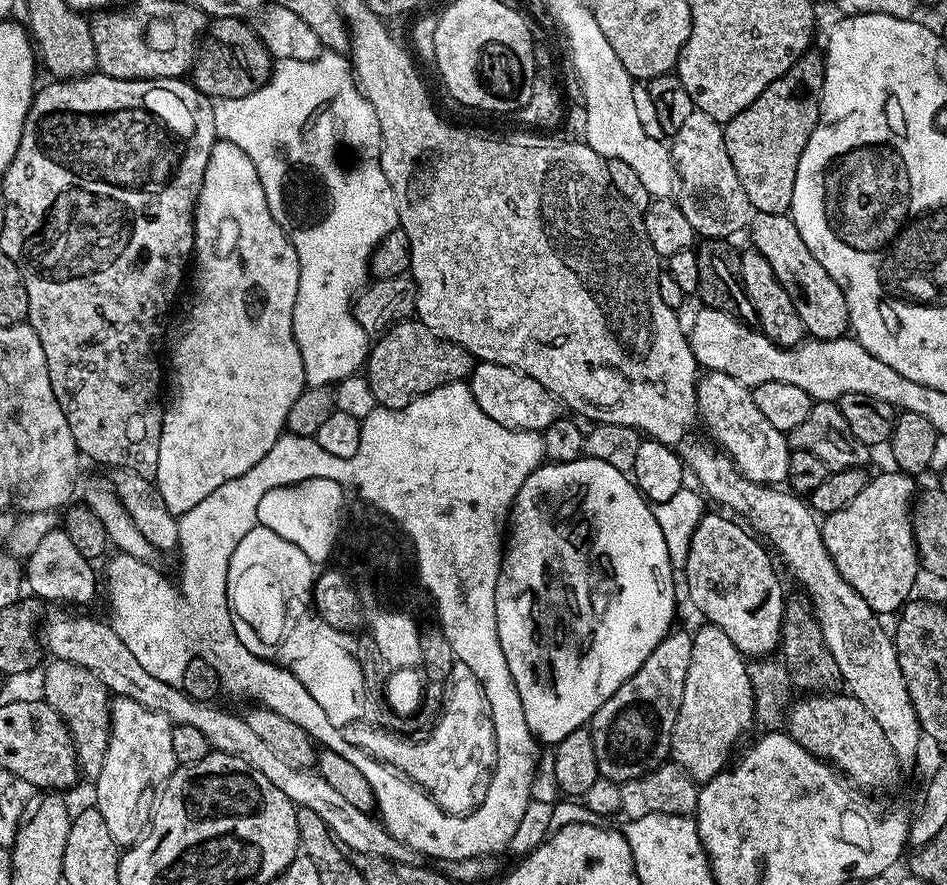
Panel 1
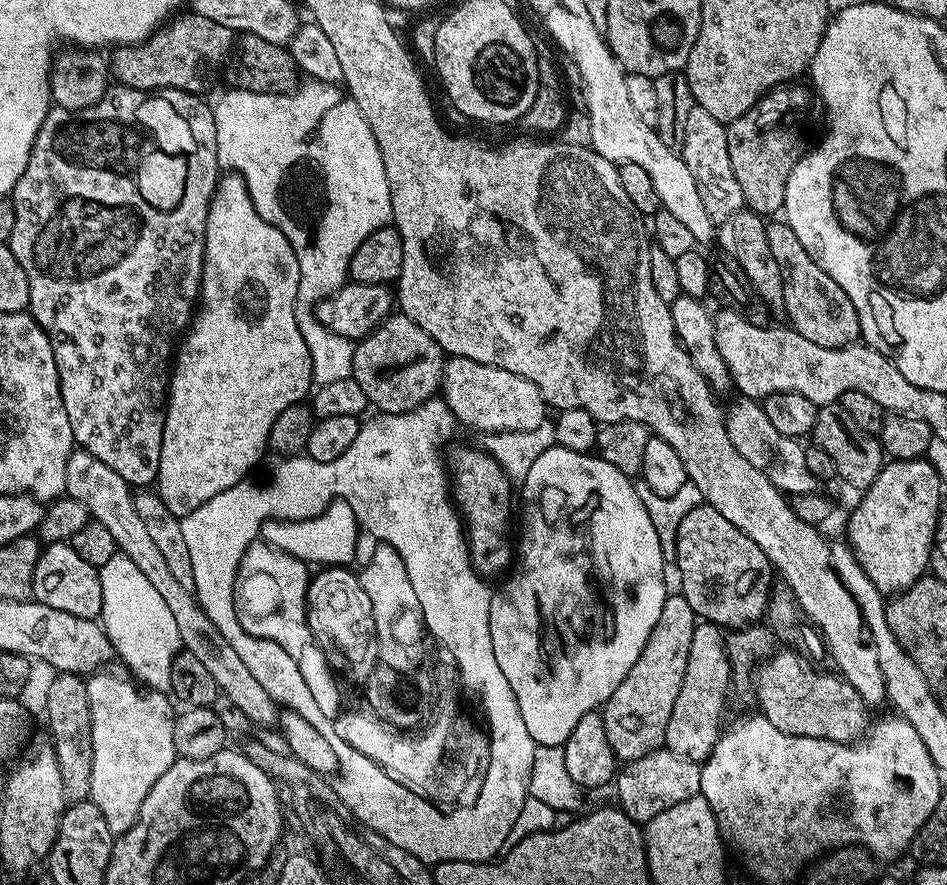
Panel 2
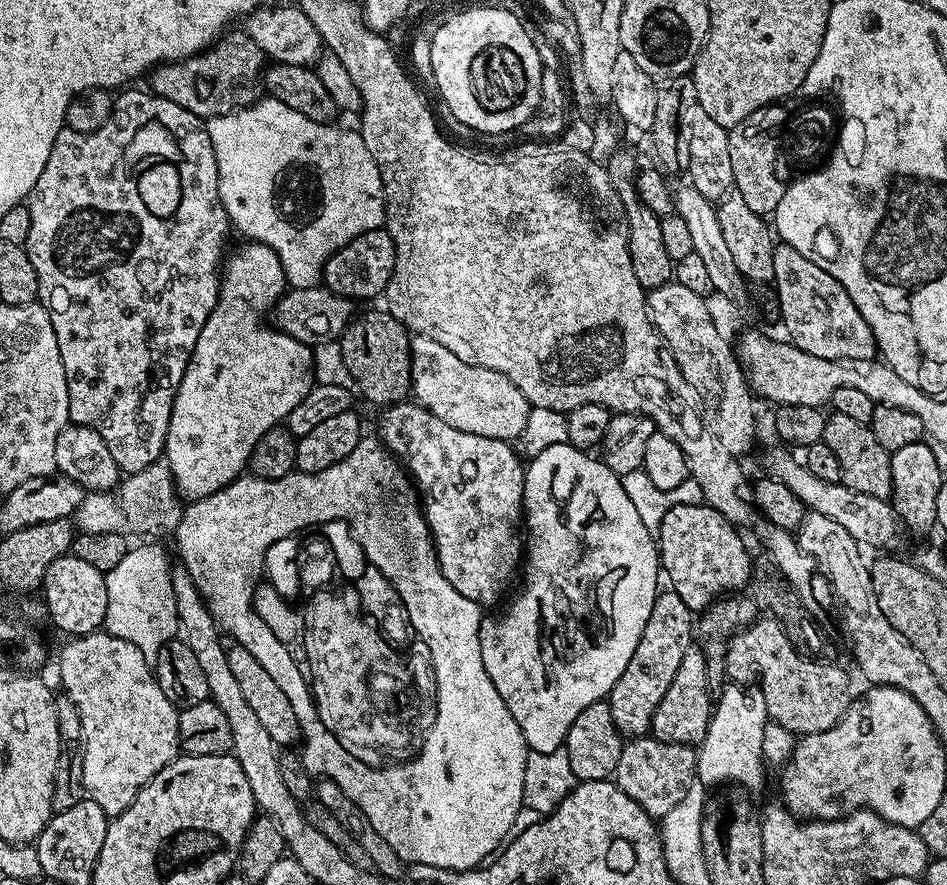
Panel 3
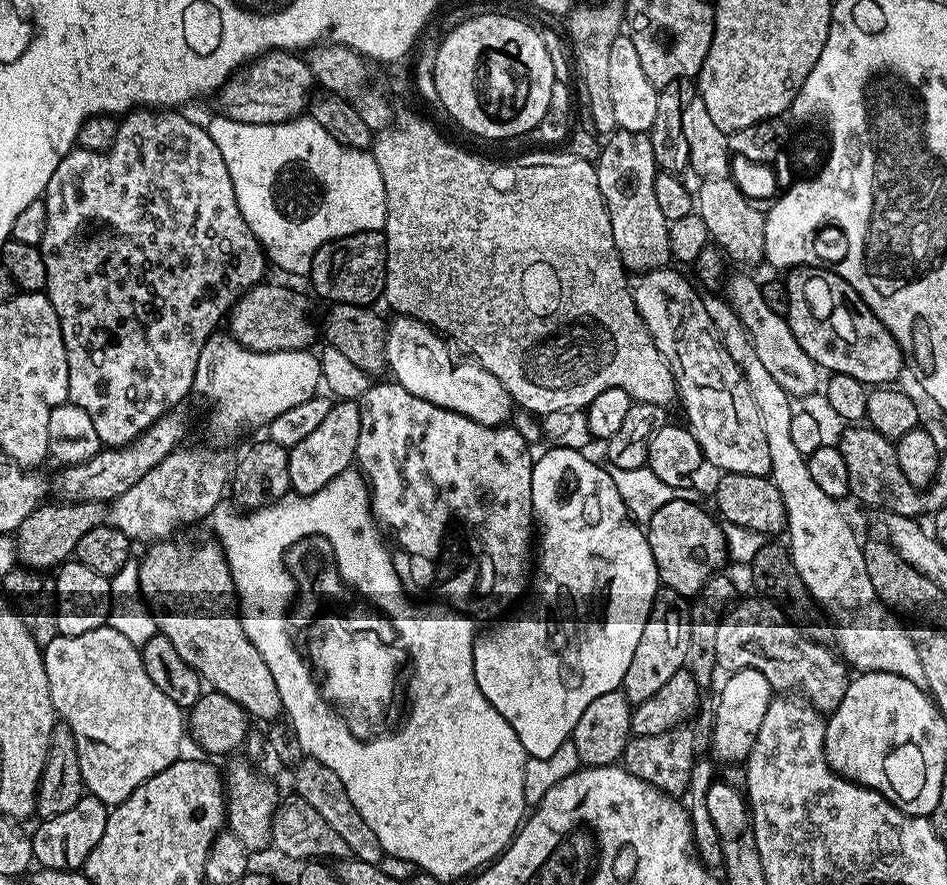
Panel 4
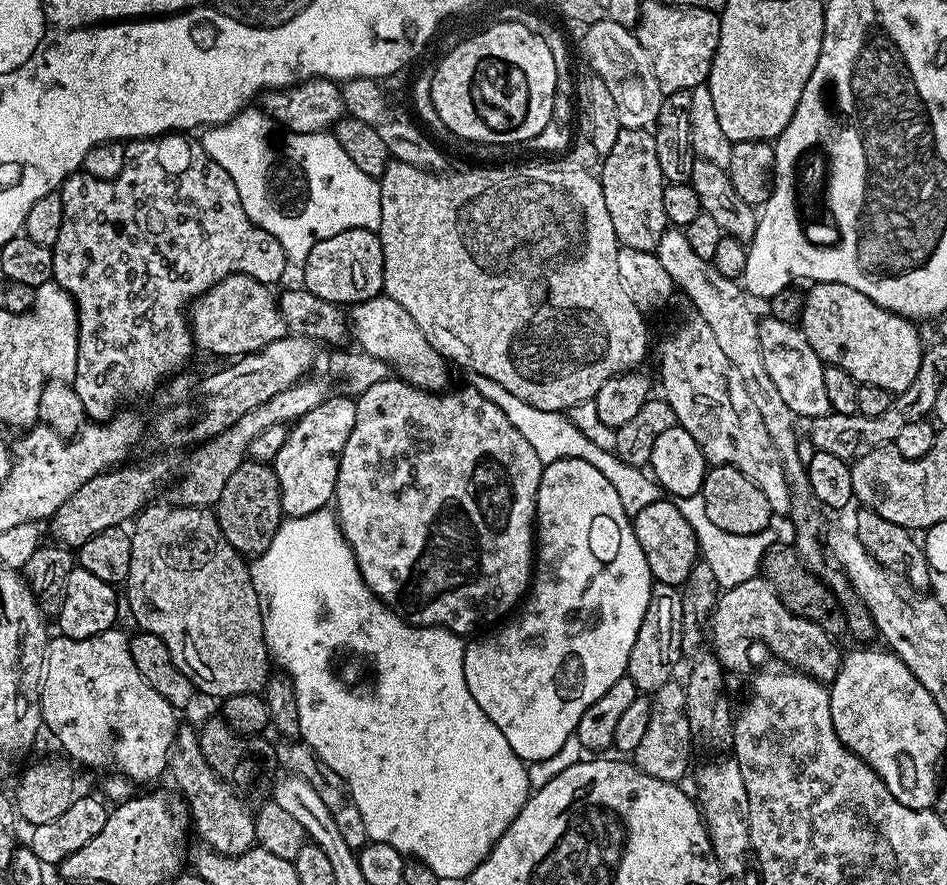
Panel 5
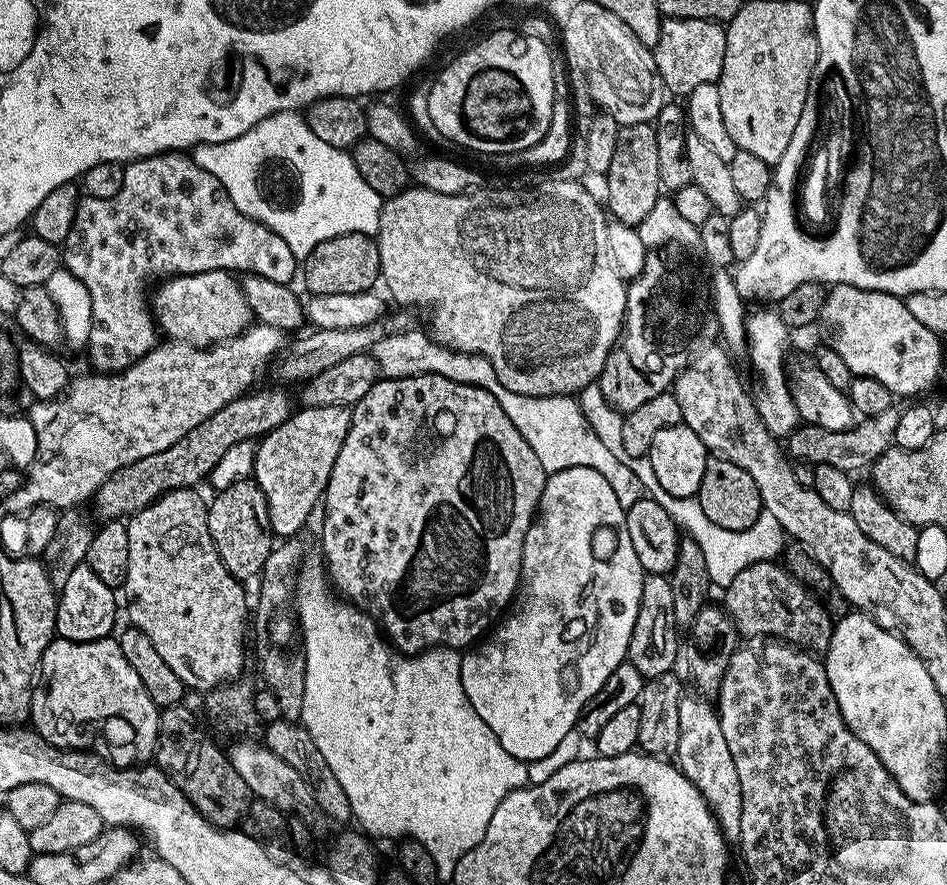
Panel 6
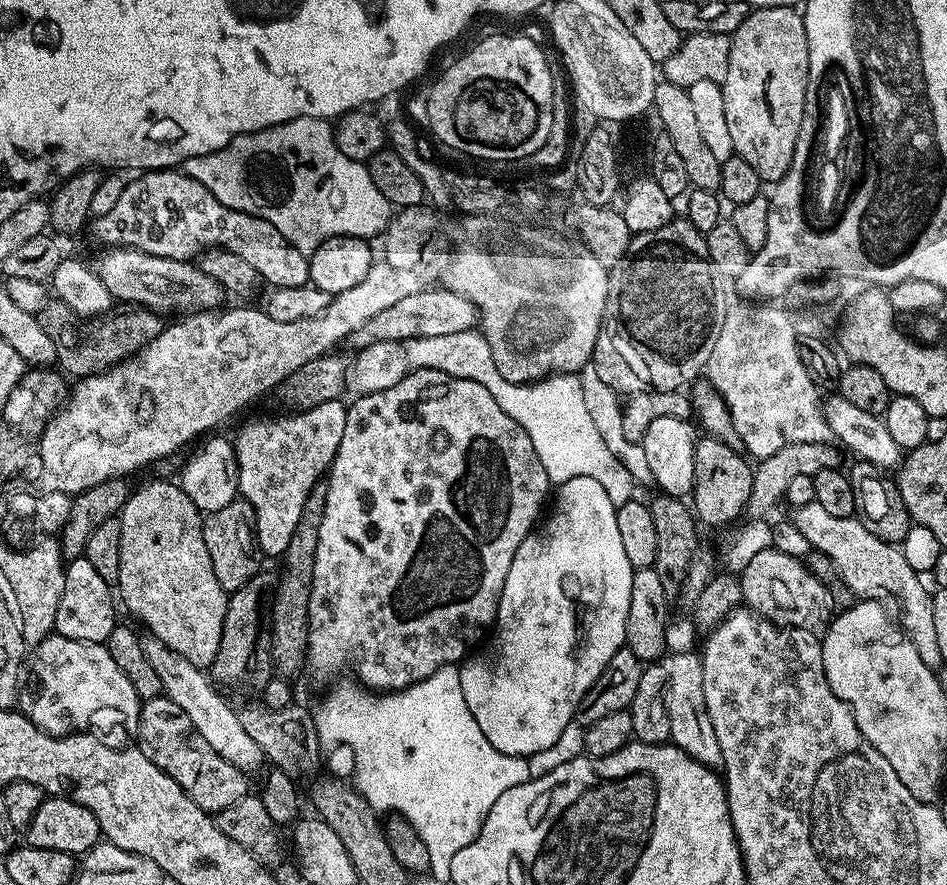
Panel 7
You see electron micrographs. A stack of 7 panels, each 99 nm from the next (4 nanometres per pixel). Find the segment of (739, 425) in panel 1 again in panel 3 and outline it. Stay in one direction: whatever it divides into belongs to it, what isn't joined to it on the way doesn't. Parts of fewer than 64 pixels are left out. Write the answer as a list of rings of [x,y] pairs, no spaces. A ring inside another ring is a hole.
[[[784,446],[772,448],[764,456],[764,464],[768,467],[769,477],[781,480],[790,490],[794,490],[796,497],[801,500],[805,509],[826,514],[826,518],[834,518],[838,526],[844,527],[846,534],[854,538],[861,546],[868,544],[872,548],[888,548],[902,533],[900,518],[896,509],[888,500],[874,498],[870,494],[862,494],[858,490],[850,490],[844,483],[822,482],[822,478],[814,478],[803,462],[791,456],[789,449]]]

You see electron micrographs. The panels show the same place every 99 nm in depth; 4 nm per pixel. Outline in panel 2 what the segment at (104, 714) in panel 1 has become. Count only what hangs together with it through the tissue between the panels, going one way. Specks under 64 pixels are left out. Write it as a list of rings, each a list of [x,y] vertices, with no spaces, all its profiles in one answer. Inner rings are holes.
[[[75,672],[53,675],[44,696],[44,712],[48,715],[48,728],[52,731],[51,743],[56,750],[58,770],[62,774],[62,790],[65,801],[75,802],[90,797],[90,770],[94,750],[92,749],[92,723],[90,702],[84,693],[85,681]]]

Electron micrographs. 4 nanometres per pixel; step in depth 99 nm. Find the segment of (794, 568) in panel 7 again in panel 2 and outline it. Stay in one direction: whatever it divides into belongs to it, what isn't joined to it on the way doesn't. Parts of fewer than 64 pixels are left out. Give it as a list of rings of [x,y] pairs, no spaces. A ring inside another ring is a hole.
[[[780,650],[757,667],[754,673],[754,697],[760,703],[759,711],[778,730],[791,736],[812,736],[815,740],[833,740],[839,744],[851,744],[865,735],[869,727],[869,709],[864,699],[846,682],[843,676],[828,672],[815,672],[806,663],[805,657],[795,650]]]

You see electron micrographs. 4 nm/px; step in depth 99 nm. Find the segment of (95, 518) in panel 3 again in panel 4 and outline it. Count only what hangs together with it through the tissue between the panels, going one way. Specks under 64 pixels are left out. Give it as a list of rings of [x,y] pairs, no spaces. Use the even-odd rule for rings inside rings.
[[[181,446],[172,452],[154,470],[146,475],[130,490],[111,501],[106,508],[107,523],[114,525],[122,534],[134,542],[155,542],[169,539],[179,528],[184,528],[194,520],[211,517],[212,511],[225,499],[230,488],[232,469],[237,457],[216,448],[204,448],[195,452],[189,446]]]

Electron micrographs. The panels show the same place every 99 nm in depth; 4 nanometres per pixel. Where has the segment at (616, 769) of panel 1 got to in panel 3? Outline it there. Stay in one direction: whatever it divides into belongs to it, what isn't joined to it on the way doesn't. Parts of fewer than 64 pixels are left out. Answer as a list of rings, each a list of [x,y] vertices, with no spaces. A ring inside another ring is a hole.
[[[661,591],[654,602],[654,610],[650,610],[650,618],[646,618],[646,630],[642,630],[642,638],[638,638],[638,646],[626,670],[622,670],[622,678],[614,682],[606,697],[610,714],[614,714],[614,726],[621,737],[639,738],[651,733],[658,702],[662,702],[666,690],[670,690],[670,682],[674,682],[674,674],[678,674],[682,666],[682,657],[693,644],[693,612],[676,592]]]

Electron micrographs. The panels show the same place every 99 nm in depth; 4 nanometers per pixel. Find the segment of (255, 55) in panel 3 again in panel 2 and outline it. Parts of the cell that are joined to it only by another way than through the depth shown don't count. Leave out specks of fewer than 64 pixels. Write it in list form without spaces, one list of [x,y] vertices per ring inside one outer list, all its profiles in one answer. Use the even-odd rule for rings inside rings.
[[[184,11],[173,15],[168,23],[163,24],[152,36],[147,36],[142,43],[120,46],[111,53],[110,72],[117,85],[137,88],[143,92],[173,88],[183,92],[203,93],[208,80],[214,79],[216,71],[219,68],[221,71],[233,55],[234,33],[211,18],[202,18],[202,14]]]

